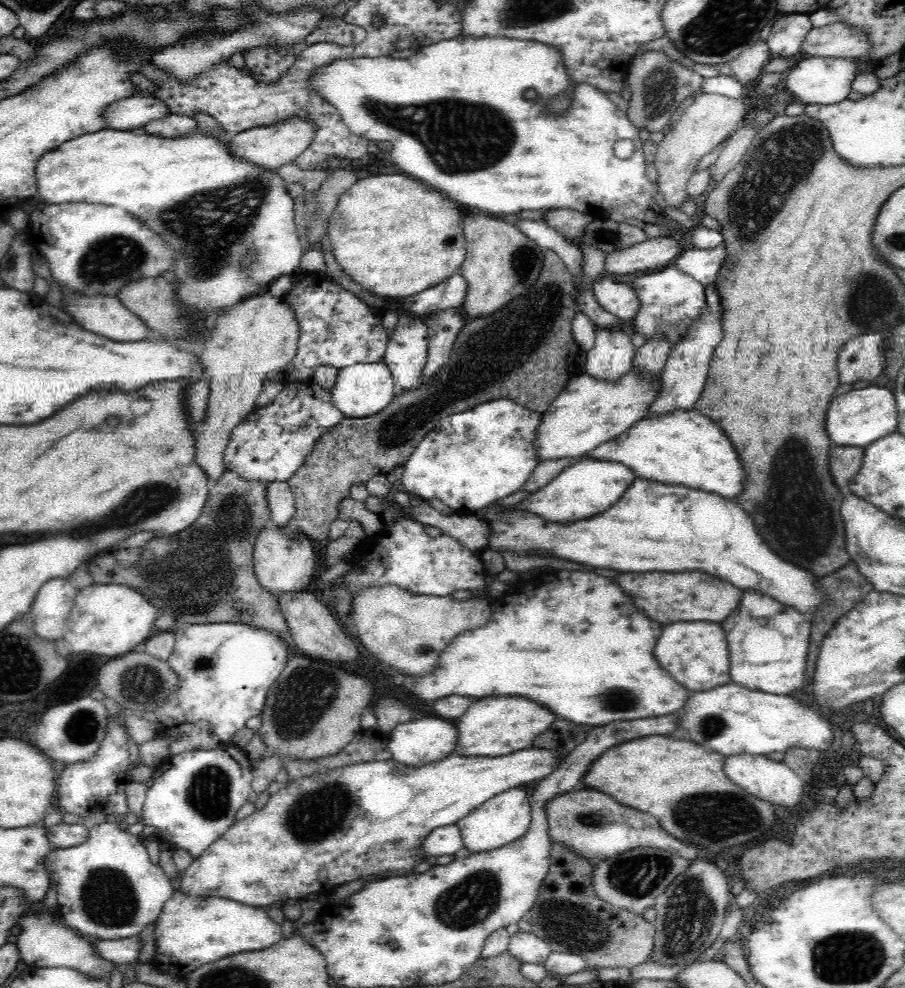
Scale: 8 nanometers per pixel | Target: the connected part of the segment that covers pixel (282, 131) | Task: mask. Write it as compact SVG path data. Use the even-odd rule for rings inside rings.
M290 116L278 124L272 126L262 126L262 128L250 128L246 132L236 134L232 140L228 140L228 150L232 152L232 156L236 158L244 158L248 162L252 162L258 168L264 170L278 170L284 164L294 162L312 142L312 138L316 136L316 126L312 120L302 120L296 116Z

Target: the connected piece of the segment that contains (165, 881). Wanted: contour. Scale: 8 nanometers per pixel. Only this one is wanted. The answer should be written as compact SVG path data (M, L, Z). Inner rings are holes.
M106 820L104 824L98 824L88 830L88 838L80 846L72 848L60 848L52 850L46 856L44 866L50 874L50 884L56 884L58 890L58 908L56 912L62 916L64 924L70 928L76 928L82 934L96 936L100 940L126 940L132 936L138 936L146 926L154 924L164 904L172 898L176 892L170 886L170 878L162 872L160 864L152 864L148 858L148 852L142 844L142 836L132 836L126 832L128 824L124 820Z

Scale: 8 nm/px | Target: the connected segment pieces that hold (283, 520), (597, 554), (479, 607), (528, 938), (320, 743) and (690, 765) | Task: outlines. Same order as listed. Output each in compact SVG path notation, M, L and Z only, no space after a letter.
M270 482L266 484L266 502L270 510L270 520L276 526L290 526L294 524L296 516L296 504L294 504L294 492L288 482Z
M636 478L634 484L622 494L622 498L608 508L600 516L592 516L590 520L578 520L572 526L554 526L544 524L540 516L534 512L528 512L524 508L478 508L474 512L462 510L460 514L470 514L490 526L490 544L488 548L494 552L500 550L512 550L516 554L526 554L526 550L536 552L552 552L558 558L588 564L594 568L614 568L620 572L690 572L690 570L702 570L710 576L718 576L720 580L728 580L740 590L756 590L762 594L772 596L774 600L796 608L804 616L812 616L812 612L824 604L824 592L818 590L814 584L818 578L812 576L812 572L804 568L796 568L794 564L782 562L780 556L776 556L766 542L760 538L760 534L754 528L752 518L734 502L728 502L726 498L720 498L718 494L700 492L686 486L672 486L672 484L660 484L654 480L642 480Z
M378 586L378 588L368 588L362 590L356 600L352 602L352 624L358 630L358 638L362 646L374 654L380 664L388 664L396 668L400 674L410 674L410 676L424 676L430 674L438 666L440 652L462 632L472 630L472 628L482 628L490 618L492 618L492 596L484 598L470 598L470 600L452 600L450 596L412 596L400 588L388 588L388 586Z
M518 932L510 938L508 952L514 958L518 958L522 964L538 964L540 968L544 968L544 962L552 954L550 946L542 938L526 932Z
M308 656L288 660L280 678L270 686L264 710L260 714L260 738L268 746L268 754L262 756L256 764L252 764L252 790L256 794L268 790L270 782L276 780L276 776L284 768L284 760L312 762L326 756L338 756L362 730L362 710L374 700L374 684L374 678L356 672L346 672L342 666L328 660L312 660Z
M648 736L604 752L590 766L580 788L604 792L620 804L652 814L670 836L718 854L762 838L776 822L770 802L748 796L748 792L728 780L724 774L726 760L712 748L704 750L704 746L688 740Z

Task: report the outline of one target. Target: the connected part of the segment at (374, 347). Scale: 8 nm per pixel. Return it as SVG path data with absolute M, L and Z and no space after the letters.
M302 274L292 276L292 290L284 296L284 302L288 302L288 306L294 310L294 318L300 326L298 352L286 368L270 372L268 380L284 382L282 376L288 370L294 372L300 368L318 366L332 366L336 370L344 370L354 364L376 364L384 360L384 352L390 338L384 330L384 324L376 320L370 308L358 296L336 286L326 276L304 274L302 280L300 276Z

